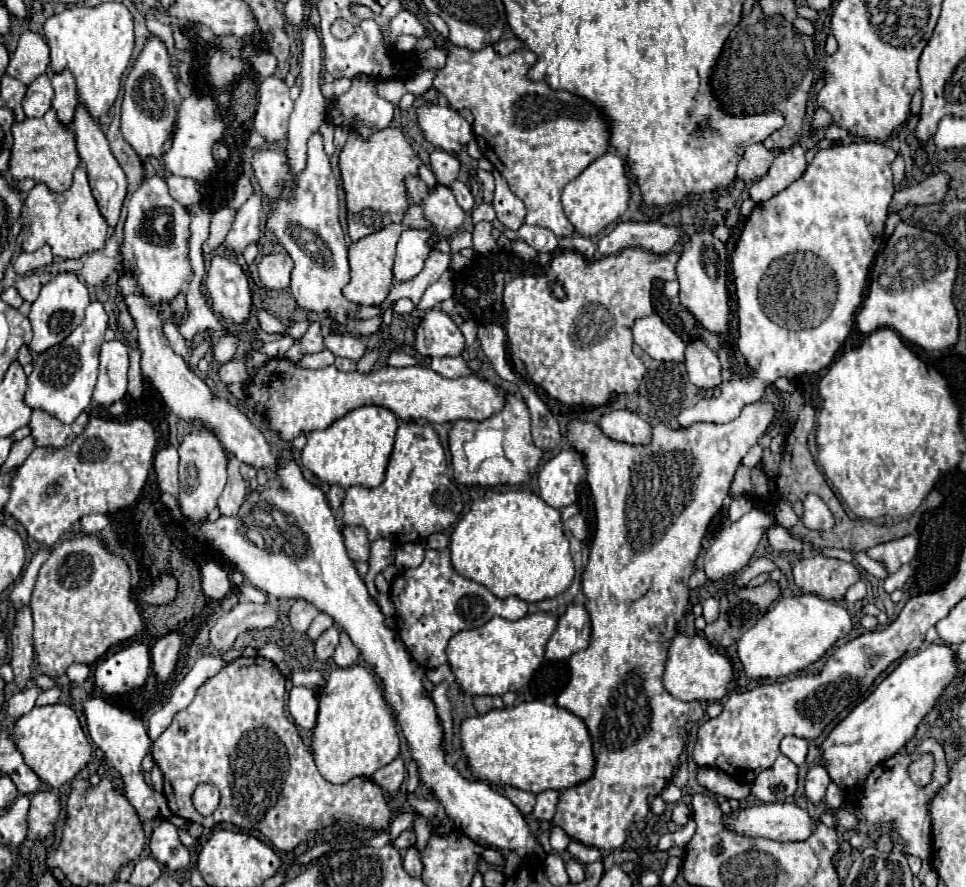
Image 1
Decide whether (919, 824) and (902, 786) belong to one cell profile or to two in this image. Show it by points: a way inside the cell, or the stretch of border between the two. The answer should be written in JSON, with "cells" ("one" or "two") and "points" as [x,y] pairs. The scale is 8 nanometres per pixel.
{"cells":"one","points":[[909,807]]}

